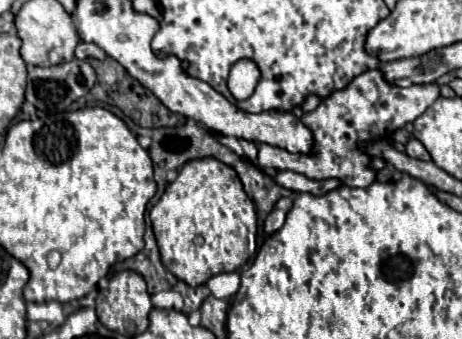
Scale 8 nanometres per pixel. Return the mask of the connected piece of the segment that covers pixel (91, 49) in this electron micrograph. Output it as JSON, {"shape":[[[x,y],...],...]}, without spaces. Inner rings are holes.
{"shape":[[[80,43],[80,45],[76,47],[76,57],[78,57],[78,59],[94,57],[94,59],[98,59],[98,61],[104,61],[108,55],[106,55],[100,47],[96,47],[94,43]]]}

